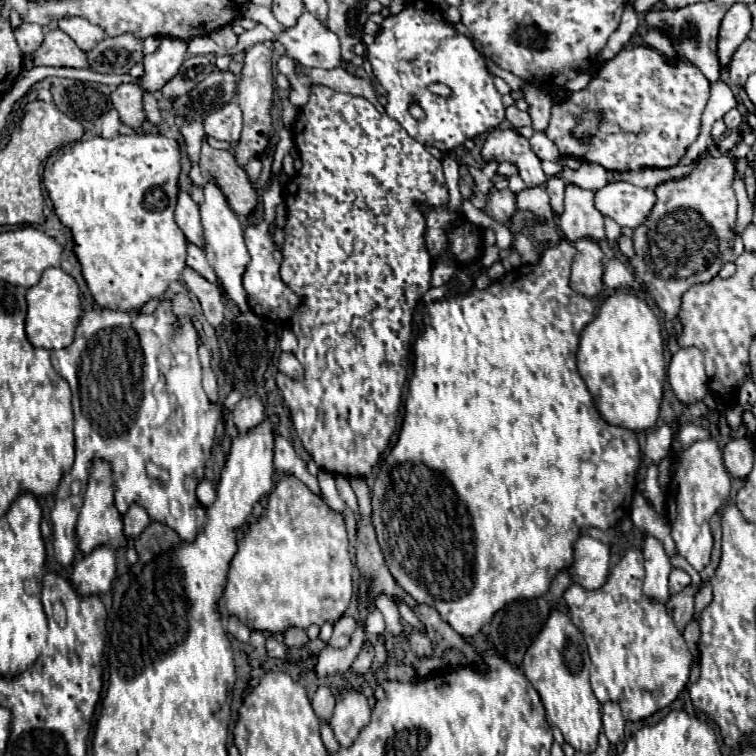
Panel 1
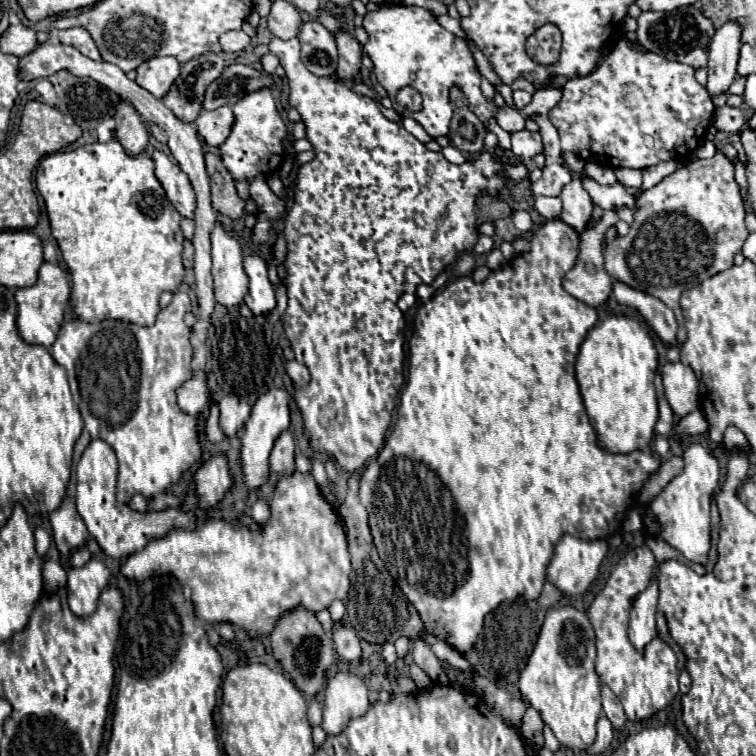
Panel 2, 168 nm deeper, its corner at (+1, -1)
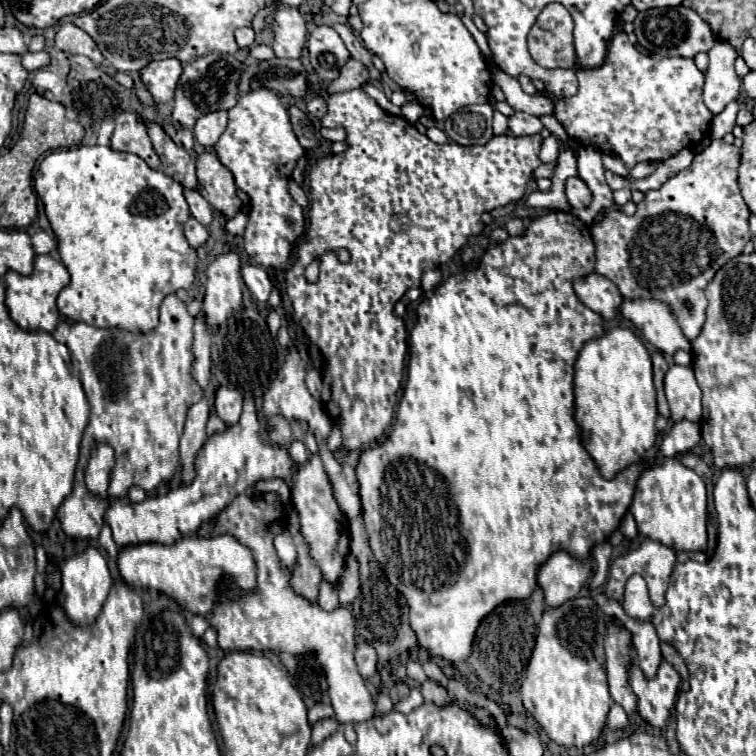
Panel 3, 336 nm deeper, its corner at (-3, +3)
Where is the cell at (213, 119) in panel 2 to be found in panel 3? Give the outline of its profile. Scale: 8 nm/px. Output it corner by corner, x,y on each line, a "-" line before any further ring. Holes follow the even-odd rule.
224,110
202,116
192,130
196,136
196,142
202,146
214,146
226,128
226,122
228,122
228,114

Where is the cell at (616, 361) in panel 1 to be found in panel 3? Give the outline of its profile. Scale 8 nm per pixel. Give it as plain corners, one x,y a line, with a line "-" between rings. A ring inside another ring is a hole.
612,328
604,336
590,340
580,350
576,360
574,376
574,420
582,430
582,444
596,462
600,474
606,480
612,480
618,472
630,464
638,464
656,442
656,390
652,384
652,362
650,354
640,342
640,338
626,328

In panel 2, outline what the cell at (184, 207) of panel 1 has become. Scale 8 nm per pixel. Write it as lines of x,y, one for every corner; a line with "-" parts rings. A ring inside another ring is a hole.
154,150
152,158
156,164
156,178
164,186
166,196
172,202
172,206
178,210
182,218
194,218
196,198
186,174
178,168
178,164
168,154
160,150

